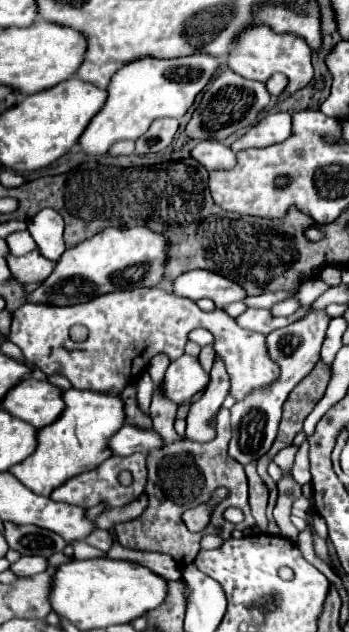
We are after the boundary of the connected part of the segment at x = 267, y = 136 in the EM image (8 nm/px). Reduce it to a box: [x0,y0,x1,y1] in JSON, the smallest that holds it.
[230,112,292,152]

